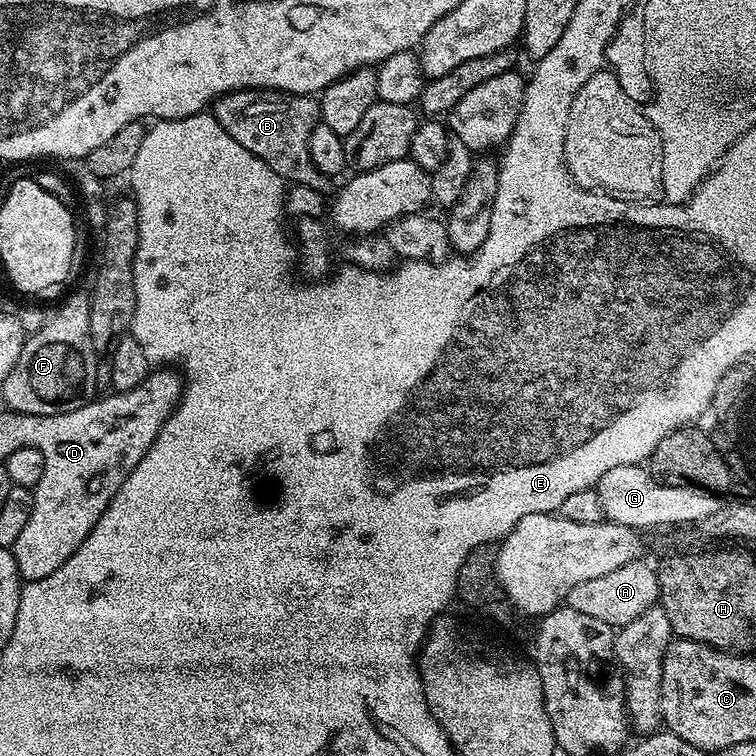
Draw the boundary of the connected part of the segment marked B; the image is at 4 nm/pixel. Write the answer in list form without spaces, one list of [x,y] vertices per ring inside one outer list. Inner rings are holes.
[[[240,88],[236,92],[228,92],[224,96],[212,101],[210,114],[238,142],[238,146],[246,146],[250,154],[254,154],[274,174],[278,174],[289,185],[319,185],[322,174],[317,171],[314,162],[310,158],[310,146],[308,139],[314,130],[314,126],[321,123],[320,105],[315,95],[298,96],[294,92],[277,92],[267,88]]]

